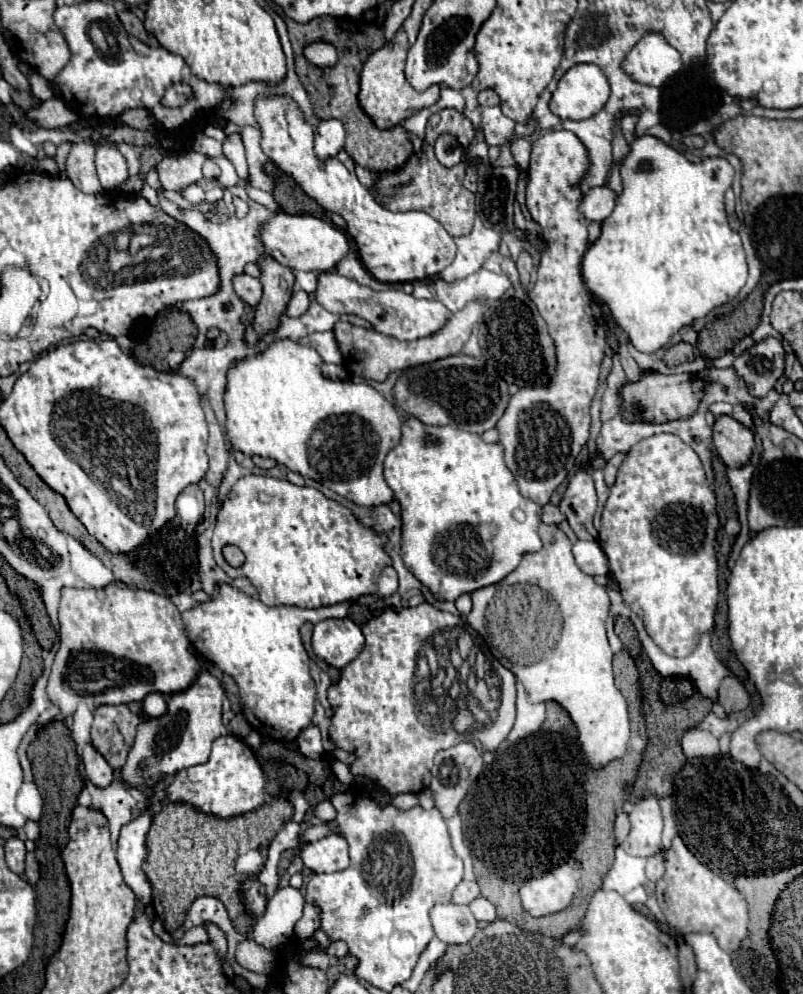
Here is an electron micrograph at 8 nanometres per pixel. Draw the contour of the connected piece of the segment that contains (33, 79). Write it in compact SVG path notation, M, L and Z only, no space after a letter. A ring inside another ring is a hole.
M33 72L33 74L27 76L27 78L29 78L29 82L31 82L33 94L35 94L39 100L49 100L49 98L53 98L53 88L51 88L51 84L49 84L43 76L39 76L37 72Z

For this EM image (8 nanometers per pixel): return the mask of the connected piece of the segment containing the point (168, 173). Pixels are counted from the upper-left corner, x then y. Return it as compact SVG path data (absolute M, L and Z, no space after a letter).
M189 152L183 158L163 158L155 170L159 174L159 180L165 190L181 192L187 184L193 184L201 180L201 166L207 160L207 156L199 152Z

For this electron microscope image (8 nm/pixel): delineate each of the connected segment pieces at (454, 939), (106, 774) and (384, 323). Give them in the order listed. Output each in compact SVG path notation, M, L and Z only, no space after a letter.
M437 904L429 912L435 936L445 944L467 944L477 932L477 920L469 906Z
M91 742L85 744L83 754L81 754L83 766L85 766L85 776L95 784L95 786L107 786L113 780L113 768L107 764L107 760L103 760L103 756L99 756L99 752L95 752L95 746Z
M337 272L317 274L315 298L319 300L319 304L325 310L329 310L333 314L357 314L357 316L369 320L377 332L389 334L397 340L427 338L427 336L439 332L449 318L449 310L439 300L417 300L413 294L405 294L401 290L375 292L375 290L361 286Z

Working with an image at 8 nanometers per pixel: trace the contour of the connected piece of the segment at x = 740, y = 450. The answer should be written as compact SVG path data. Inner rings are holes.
M731 418L731 434L713 434L713 444L727 468L741 468L743 464L749 464L755 438L749 428Z

